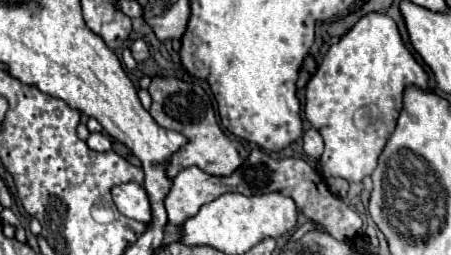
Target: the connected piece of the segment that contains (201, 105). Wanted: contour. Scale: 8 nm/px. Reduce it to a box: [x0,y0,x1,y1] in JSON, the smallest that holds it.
[149,77,247,177]

